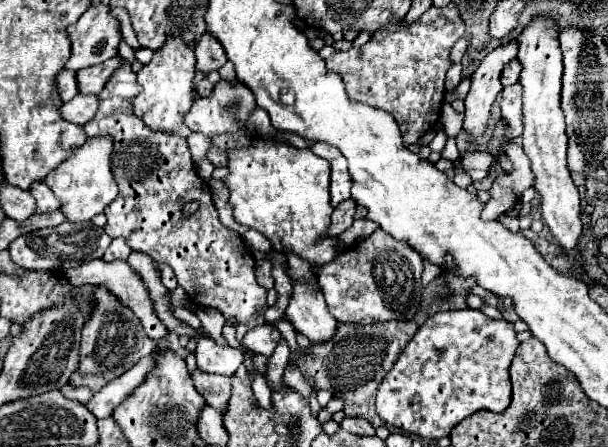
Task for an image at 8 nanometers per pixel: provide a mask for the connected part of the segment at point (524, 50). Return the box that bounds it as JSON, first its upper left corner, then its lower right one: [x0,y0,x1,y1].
[516,17,582,261]

